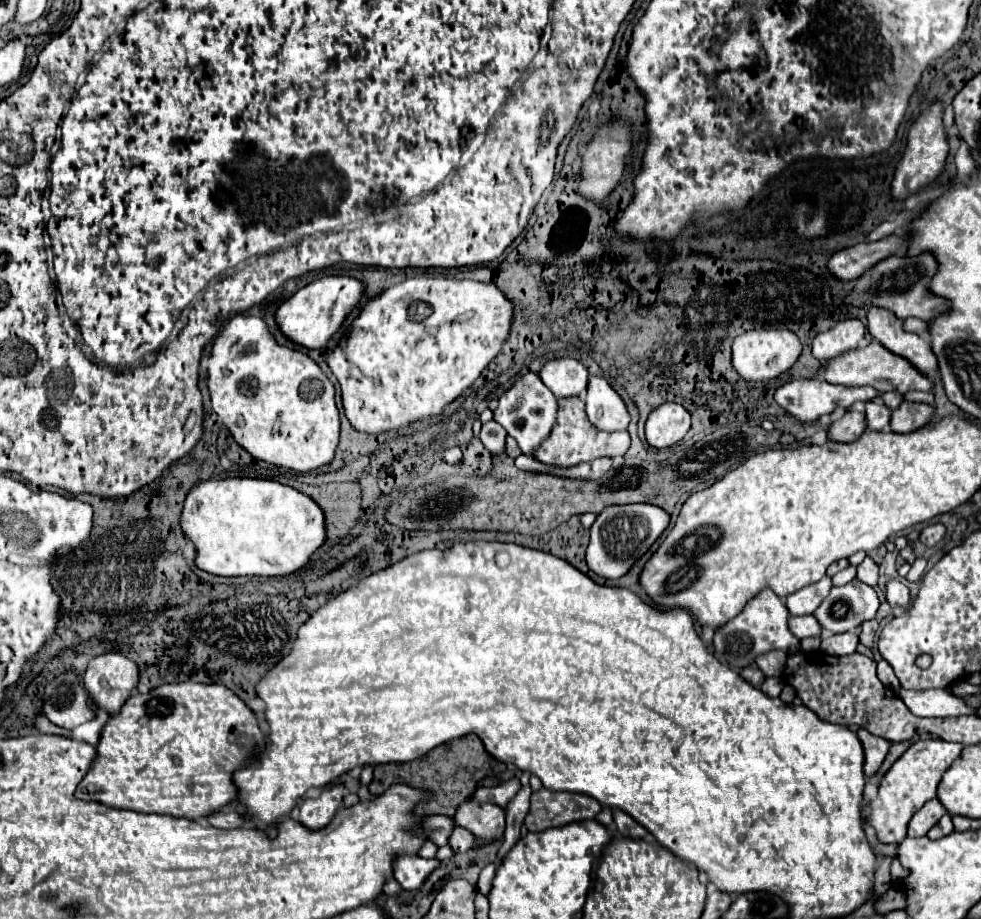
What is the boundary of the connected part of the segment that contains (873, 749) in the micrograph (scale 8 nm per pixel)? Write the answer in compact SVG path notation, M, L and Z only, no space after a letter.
M858 730L858 738L862 740L862 746L864 746L864 756L866 756L866 764L864 764L864 772L868 776L876 774L880 764L884 762L884 756L888 752L888 748L892 746L890 742L886 742L884 738L878 738L874 734L870 734L868 730Z

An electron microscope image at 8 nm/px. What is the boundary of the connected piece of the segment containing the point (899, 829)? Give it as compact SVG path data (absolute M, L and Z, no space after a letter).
M920 740L912 744L886 772L878 786L878 796L870 802L872 818L870 824L874 826L880 842L894 842L898 844L906 836L906 826L916 810L920 810L928 800L936 796L936 786L942 780L942 774L952 766L952 762L960 756L962 744L944 742L944 740Z

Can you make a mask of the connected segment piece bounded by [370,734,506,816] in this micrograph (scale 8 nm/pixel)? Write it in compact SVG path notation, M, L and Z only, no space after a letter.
M468 734L464 738L452 740L444 746L434 748L432 752L428 752L422 758L416 758L414 762L404 762L404 764L378 764L374 766L374 780L370 782L370 792L382 794L390 788L390 784L396 782L406 782L406 784L414 784L418 788L428 788L436 794L434 802L426 802L420 806L418 812L426 812L426 814L444 814L444 816L454 816L458 806L462 802L466 802L470 798L470 794L476 790L478 782L484 780L486 776L492 774L500 774L506 770L506 764L492 758L486 748L482 746L482 740L476 734Z

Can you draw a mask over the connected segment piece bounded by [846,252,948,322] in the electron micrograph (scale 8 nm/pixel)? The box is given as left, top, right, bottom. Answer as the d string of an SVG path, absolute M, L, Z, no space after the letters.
M924 252L918 256L890 256L882 262L878 262L874 266L874 270L860 276L854 290L846 296L846 302L856 304L856 306L864 306L864 308L874 304L874 306L888 308L898 318L916 316L916 318L930 322L936 316L934 308L940 304L948 304L946 298L936 296L930 290L930 278L934 278L936 270L938 270L938 260L930 252Z

